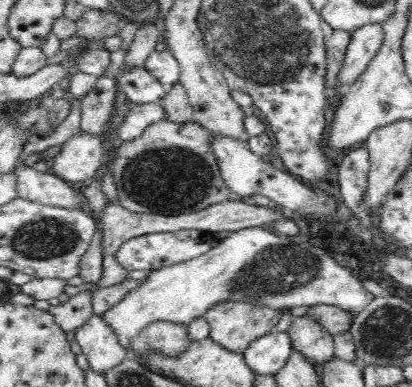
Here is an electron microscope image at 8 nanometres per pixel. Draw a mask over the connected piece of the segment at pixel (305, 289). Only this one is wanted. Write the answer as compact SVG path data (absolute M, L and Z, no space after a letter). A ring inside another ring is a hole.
M256 226L231 231L196 259L151 272L102 317L114 329L128 356L137 358L134 351L130 351L130 344L148 324L163 320L188 326L220 302L243 300L250 304L263 303L275 310L326 304L358 316L375 298L360 279L338 264L324 248L308 242L294 243L284 234Z

